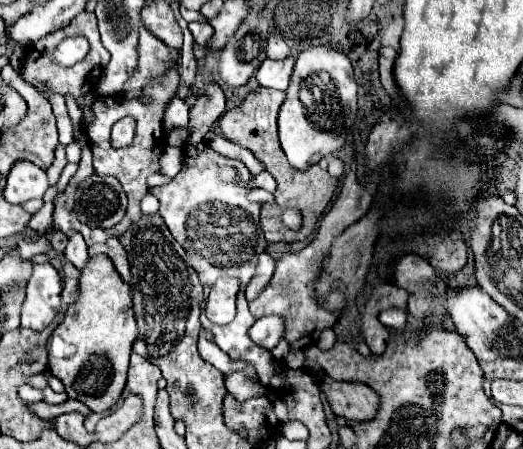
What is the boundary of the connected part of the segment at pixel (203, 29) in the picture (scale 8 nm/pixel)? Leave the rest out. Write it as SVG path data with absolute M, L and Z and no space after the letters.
M199 21L189 23L189 29L191 29L193 37L195 37L195 43L201 45L201 47L205 47L205 43L209 41L209 35L213 35L213 29L211 29L209 23L199 23Z

